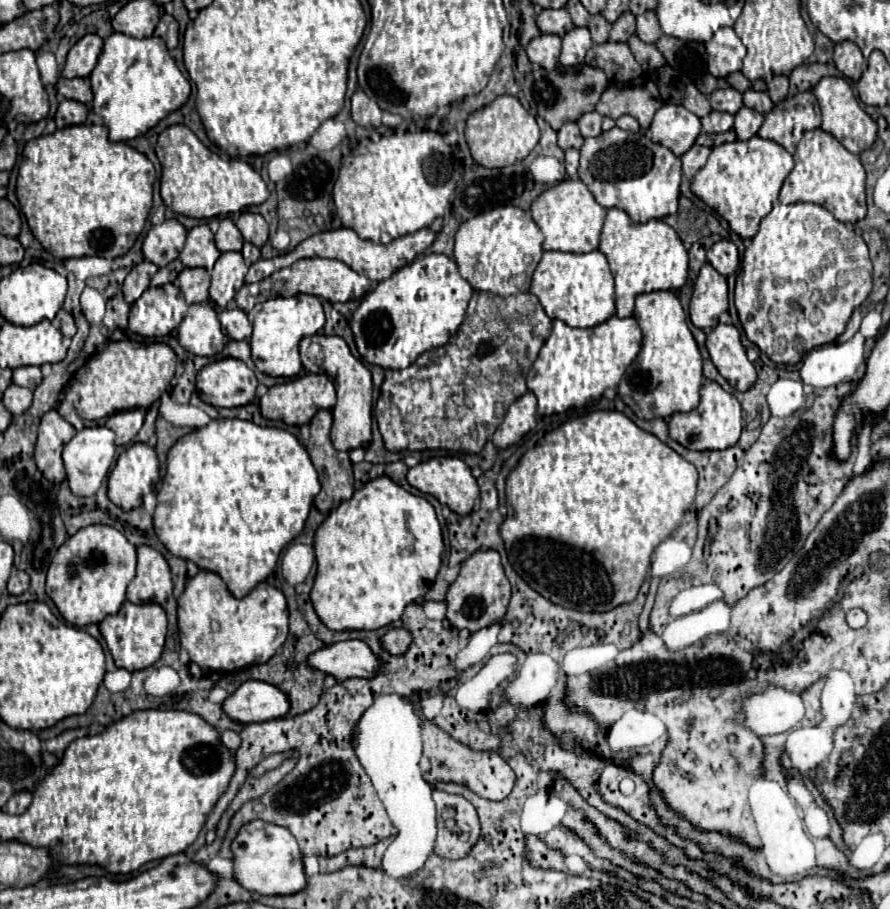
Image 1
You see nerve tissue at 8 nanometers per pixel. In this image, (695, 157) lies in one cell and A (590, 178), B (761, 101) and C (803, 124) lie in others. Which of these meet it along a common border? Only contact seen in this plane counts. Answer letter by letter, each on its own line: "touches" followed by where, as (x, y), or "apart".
A: touches (681, 168)
B: apart
C: apart

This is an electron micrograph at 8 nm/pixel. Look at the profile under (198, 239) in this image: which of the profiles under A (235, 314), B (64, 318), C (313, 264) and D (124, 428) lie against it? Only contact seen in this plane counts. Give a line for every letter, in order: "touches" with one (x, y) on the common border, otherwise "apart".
A: apart
B: apart
C: apart
D: apart

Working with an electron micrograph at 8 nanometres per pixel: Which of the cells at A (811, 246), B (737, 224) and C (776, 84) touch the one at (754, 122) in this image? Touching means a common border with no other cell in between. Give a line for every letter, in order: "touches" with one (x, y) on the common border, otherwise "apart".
A: apart
B: touches (746, 139)
C: apart

